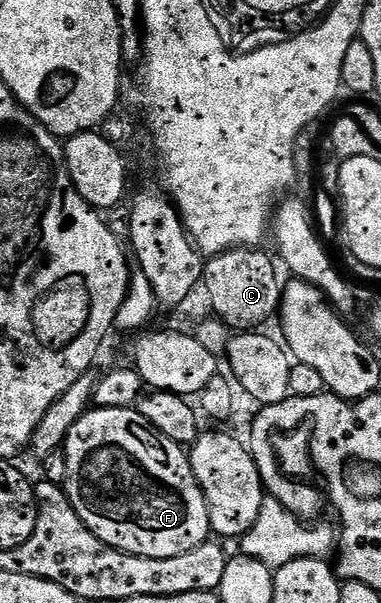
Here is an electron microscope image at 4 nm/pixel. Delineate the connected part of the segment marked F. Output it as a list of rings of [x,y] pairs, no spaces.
[[[92,407],[69,430],[65,491],[77,518],[101,542],[122,552],[145,558],[173,558],[208,543],[212,535],[209,510],[195,481],[191,457],[184,445],[162,436],[141,413],[130,408]]]

